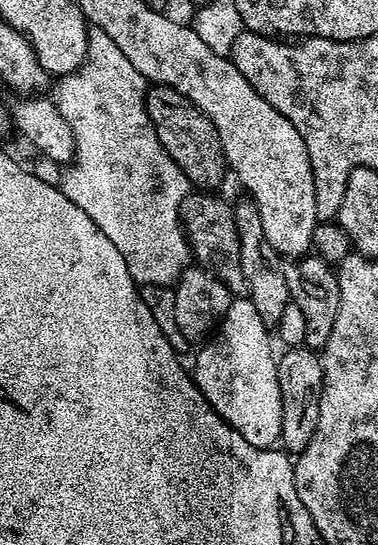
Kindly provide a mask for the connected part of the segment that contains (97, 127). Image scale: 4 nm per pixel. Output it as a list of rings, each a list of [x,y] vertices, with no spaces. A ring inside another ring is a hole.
[[[89,26],[84,64],[74,73],[59,76],[58,83],[60,88],[54,99],[62,117],[66,117],[66,125],[70,125],[74,148],[74,162],[65,170],[69,171],[64,180],[59,180],[60,190],[98,225],[98,229],[102,229],[102,233],[106,233],[106,237],[110,237],[137,285],[144,289],[171,288],[190,263],[188,236],[180,222],[180,206],[190,194],[190,184],[182,169],[178,169],[166,149],[162,149],[162,141],[158,141],[158,133],[154,125],[150,125],[144,104],[146,81],[102,29]]]

